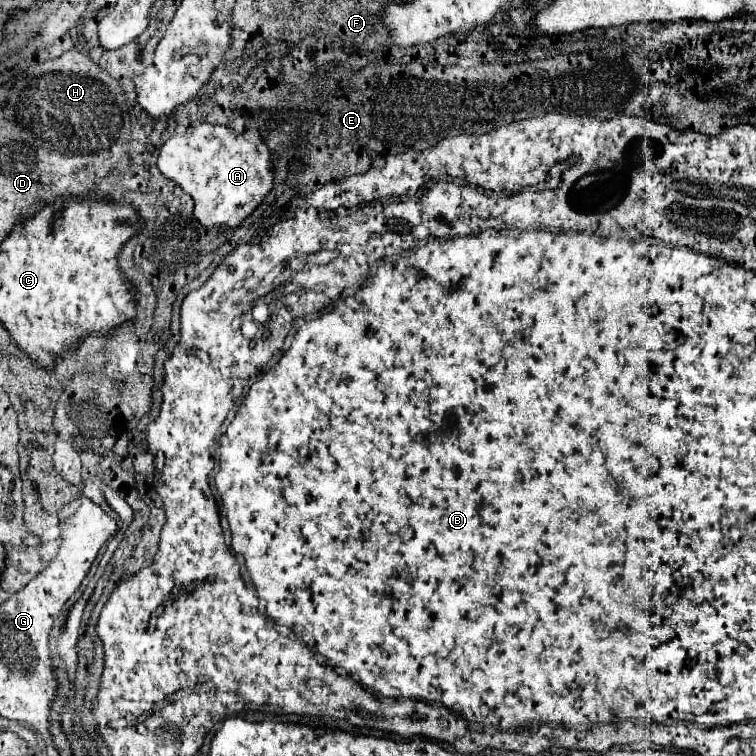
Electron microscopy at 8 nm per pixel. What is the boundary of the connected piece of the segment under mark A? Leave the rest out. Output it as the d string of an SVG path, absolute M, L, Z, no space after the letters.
M263 112L252 114L242 136L237 138L225 126L201 122L189 134L175 134L163 144L157 168L193 198L193 214L205 228L217 224L239 226L269 194L273 186L271 152L259 132L267 118L270 117Z

